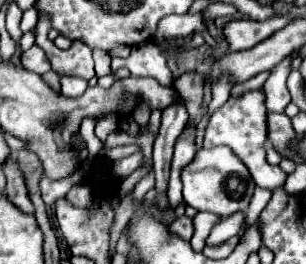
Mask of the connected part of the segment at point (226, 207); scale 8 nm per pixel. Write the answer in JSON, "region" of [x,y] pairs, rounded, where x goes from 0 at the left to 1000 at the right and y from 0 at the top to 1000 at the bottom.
{"region":[[[712,553],[693,568],[660,561],[634,591],[634,606],[595,644],[595,697],[601,697],[601,758],[614,780],[641,795],[699,803],[725,826],[745,826],[771,803],[797,803],[837,712],[810,636],[745,553]]]}

